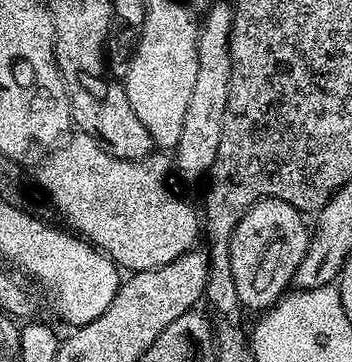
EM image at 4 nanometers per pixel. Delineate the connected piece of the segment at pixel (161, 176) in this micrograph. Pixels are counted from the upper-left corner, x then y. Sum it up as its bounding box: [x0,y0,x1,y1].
[39,134,200,273]

